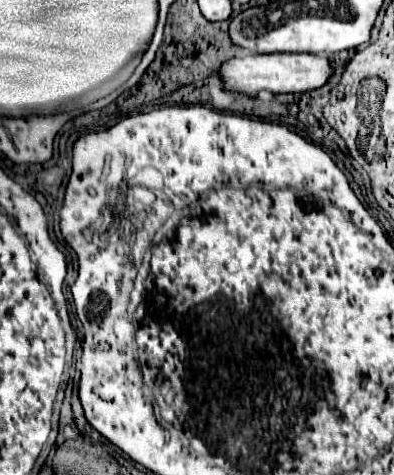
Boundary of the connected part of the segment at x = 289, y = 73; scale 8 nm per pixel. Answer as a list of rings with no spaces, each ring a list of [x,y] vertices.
[[[248,54],[244,58],[232,58],[226,64],[222,64],[220,70],[224,84],[228,90],[244,92],[250,96],[256,96],[262,90],[274,92],[274,94],[286,94],[286,92],[308,92],[314,88],[320,88],[332,74],[330,60],[320,54]]]

